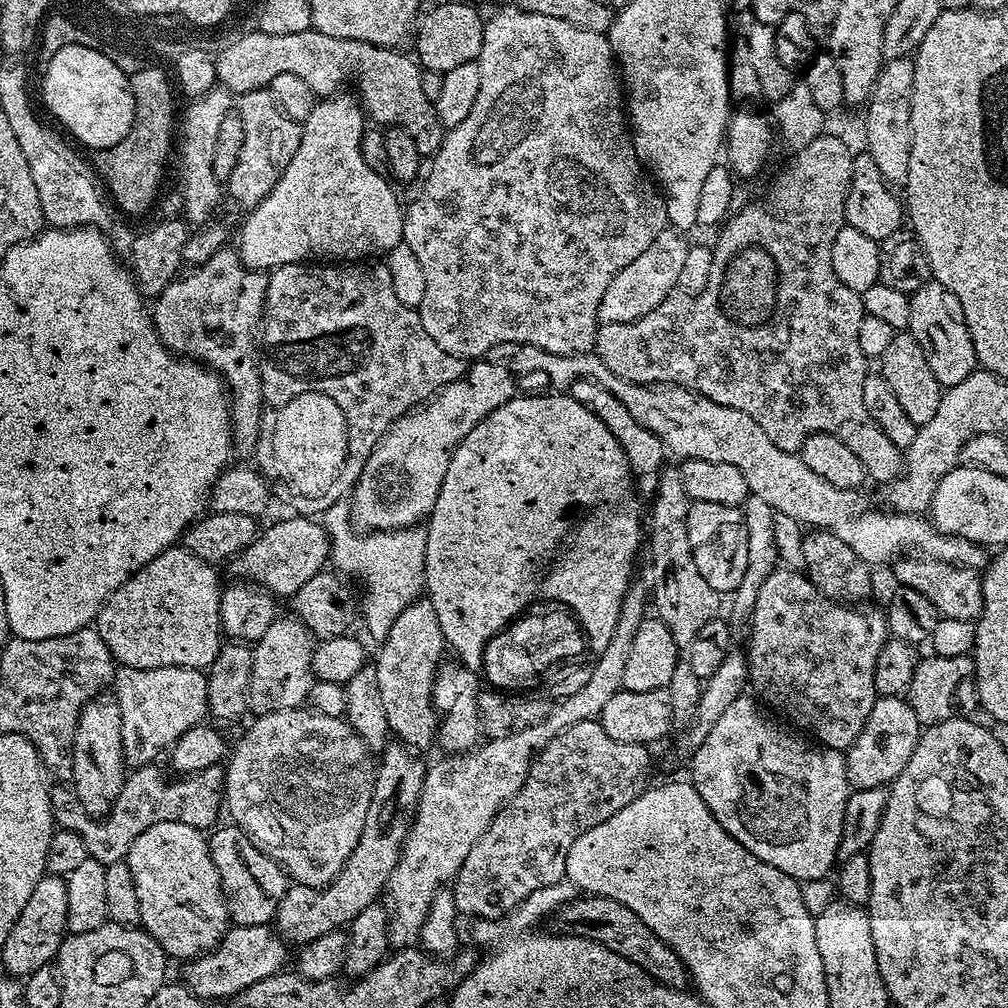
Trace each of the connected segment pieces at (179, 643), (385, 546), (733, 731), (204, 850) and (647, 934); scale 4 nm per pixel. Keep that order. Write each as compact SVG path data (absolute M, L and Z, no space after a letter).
M182 546L166 549L158 558L146 562L114 594L110 594L96 613L94 627L110 650L117 665L136 668L188 667L206 670L220 653L220 593L222 583L216 578L217 569L194 558Z
M344 502L323 509L322 515L324 529L328 532L331 567L345 578L364 583L364 601L363 598L359 601L359 615L362 618L364 615L364 628L373 636L373 641L384 640L386 634L390 634L390 626L394 626L394 618L398 618L398 614L425 591L427 527L361 534L352 523L351 507Z
M742 694L734 702L730 702L730 707L722 710L722 718L718 718L718 722L714 722L710 729L710 734L706 734L706 742L702 742L702 746L691 753L690 782L696 787L698 794L702 794L702 802L706 802L710 814L714 814L716 821L735 840L742 842L742 846L746 846L746 850L750 850L754 858L801 882L822 879L833 871L837 861L842 814L846 814L846 798L850 791L844 752L839 748L817 746L807 739L799 740L786 729L780 728L779 719L771 720L767 714L769 715L748 694Z
M158 822L158 826L150 826L150 830L134 838L126 863L138 896L139 923L148 936L162 946L165 956L173 961L187 962L212 951L219 944L230 927L228 902L208 850L208 836L201 829L186 826L186 822Z
M580 894L556 909L555 920L555 931L559 935L577 936L592 940L598 946L606 946L606 950L614 950L614 954L626 958L626 962L634 962L634 966L668 988L684 990L689 987L688 971L682 958L678 958L678 954L670 950L670 946L666 946L666 942L662 942L662 938L658 938L658 934L654 934L638 914L634 914L634 910L622 906L622 902L605 896Z

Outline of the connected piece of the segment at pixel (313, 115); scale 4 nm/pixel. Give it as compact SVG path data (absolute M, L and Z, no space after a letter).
M333 94L327 98L321 99L310 110L310 114L302 122L302 138L298 142L298 150L294 150L294 158L290 158L290 166L278 178L274 190L262 203L256 205L247 213L244 225L240 228L240 261L248 268L253 270L271 270L280 267L281 264L302 264L305 262L360 262L365 258L380 258L388 253L394 246L401 244L404 238L404 213L405 209L400 208L400 200L396 197L396 192L391 188L393 185L381 173L370 170L362 158L362 138L366 131L366 113L355 99L352 100L345 94Z

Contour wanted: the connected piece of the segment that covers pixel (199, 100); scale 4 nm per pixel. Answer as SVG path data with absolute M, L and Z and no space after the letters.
M219 86L211 88L205 96L197 96L191 101L192 104L184 112L178 124L178 156L180 152L180 180L184 183L184 213L183 219L192 226L203 226L217 215L220 208L220 192L222 196L222 182L214 174L214 150L218 150L218 138L220 137L220 127L222 121L226 119L226 114L233 111L233 93L226 91Z

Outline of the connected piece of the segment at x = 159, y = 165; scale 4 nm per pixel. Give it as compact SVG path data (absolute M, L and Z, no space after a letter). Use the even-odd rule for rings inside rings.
M140 104L140 124L132 124L122 142L95 153L94 172L102 181L110 200L112 195L113 202L126 215L144 216L151 210L160 192L164 167L171 152L173 155L174 134L168 130L168 104Z

